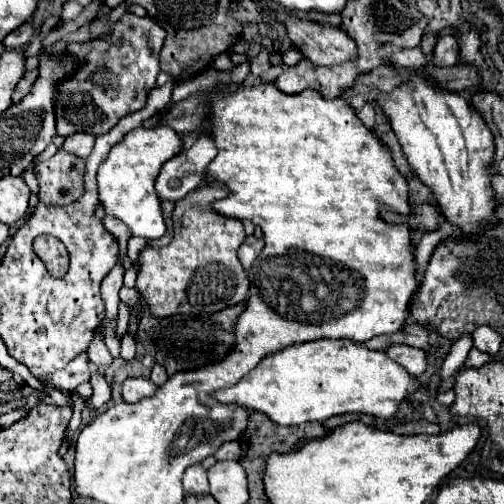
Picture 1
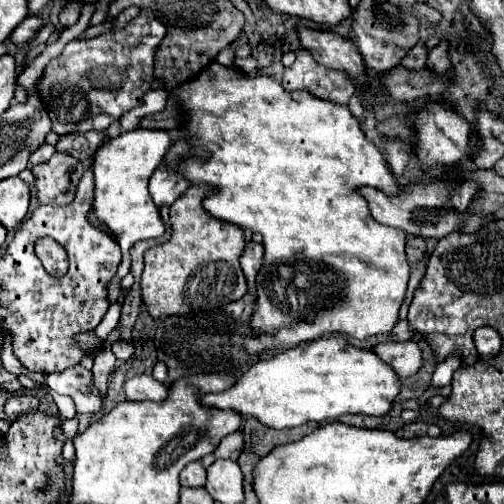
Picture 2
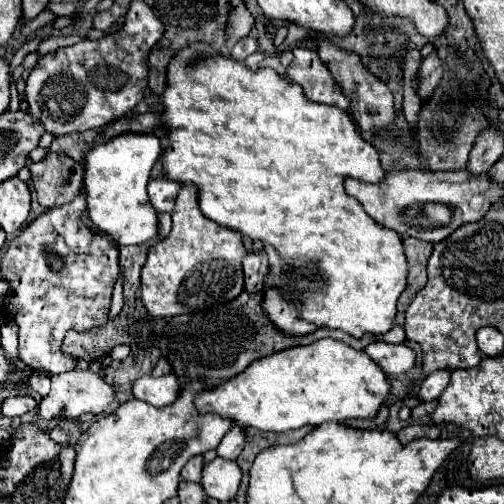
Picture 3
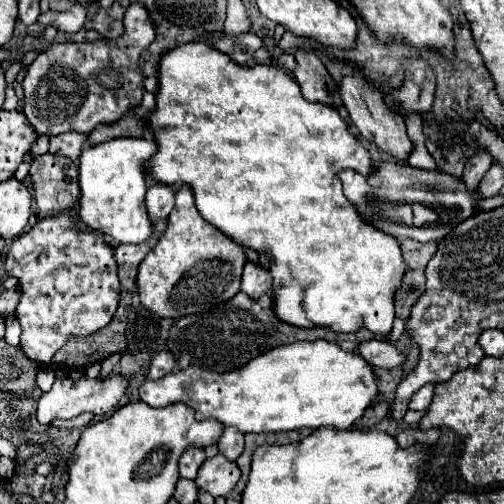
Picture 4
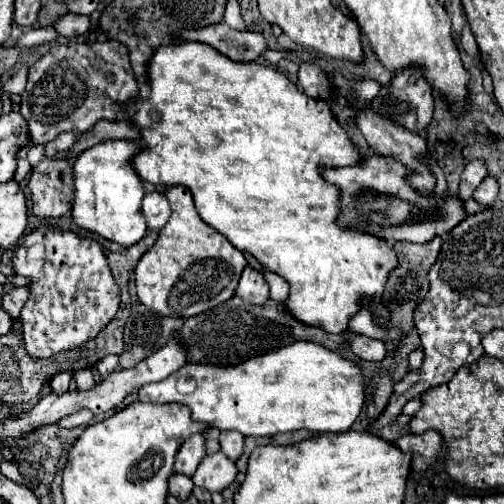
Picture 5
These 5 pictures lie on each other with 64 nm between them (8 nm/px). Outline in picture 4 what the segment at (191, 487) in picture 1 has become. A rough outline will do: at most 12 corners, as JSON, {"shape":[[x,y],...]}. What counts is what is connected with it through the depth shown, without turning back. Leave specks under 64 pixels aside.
{"shape":[[190,446],[180,460],[180,476],[194,480],[206,460],[204,450]]}

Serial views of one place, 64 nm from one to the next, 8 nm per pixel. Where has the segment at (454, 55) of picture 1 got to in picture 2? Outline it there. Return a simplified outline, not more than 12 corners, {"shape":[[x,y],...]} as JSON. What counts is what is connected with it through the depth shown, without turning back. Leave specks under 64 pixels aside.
{"shape":[[442,40],[428,54],[428,68],[442,74],[452,68],[450,44]]}

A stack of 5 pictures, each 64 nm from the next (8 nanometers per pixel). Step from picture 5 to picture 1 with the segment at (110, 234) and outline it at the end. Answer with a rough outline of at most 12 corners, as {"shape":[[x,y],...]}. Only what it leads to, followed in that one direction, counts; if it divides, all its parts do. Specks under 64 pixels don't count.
{"shape":[[168,126],[134,128],[98,168],[106,214],[166,234],[156,176],[182,150]]}

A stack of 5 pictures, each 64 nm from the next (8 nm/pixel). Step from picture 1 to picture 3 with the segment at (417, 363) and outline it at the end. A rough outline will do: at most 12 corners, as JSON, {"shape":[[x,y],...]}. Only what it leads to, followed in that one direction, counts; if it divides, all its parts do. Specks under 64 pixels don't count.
{"shape":[[372,342],[366,352],[390,376],[406,374],[416,352],[406,344]]}

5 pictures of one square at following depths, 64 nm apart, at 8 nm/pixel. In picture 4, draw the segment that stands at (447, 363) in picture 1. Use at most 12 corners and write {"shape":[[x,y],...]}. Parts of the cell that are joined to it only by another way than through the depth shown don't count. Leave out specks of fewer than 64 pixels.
{"shape":[[436,384],[422,386],[410,400],[410,410],[426,410]]}

